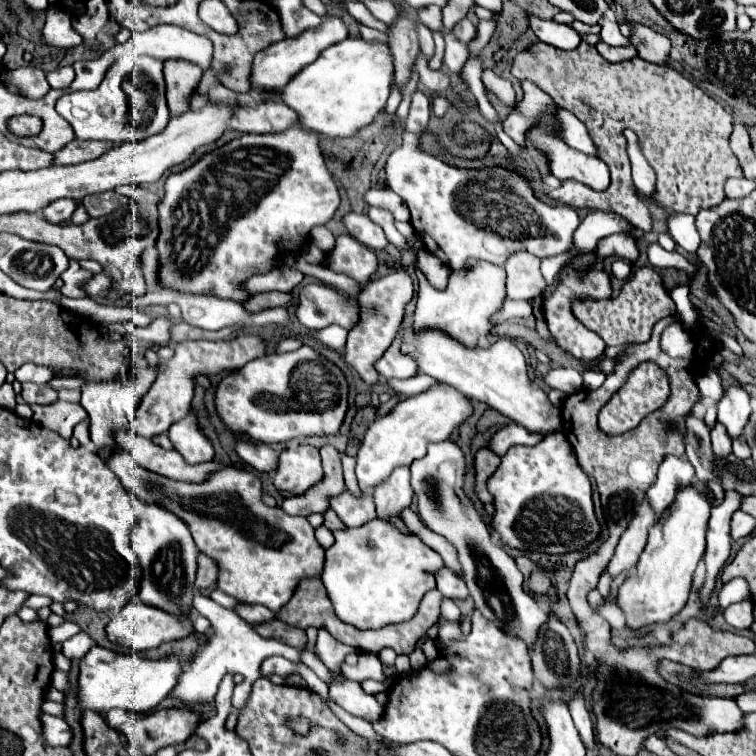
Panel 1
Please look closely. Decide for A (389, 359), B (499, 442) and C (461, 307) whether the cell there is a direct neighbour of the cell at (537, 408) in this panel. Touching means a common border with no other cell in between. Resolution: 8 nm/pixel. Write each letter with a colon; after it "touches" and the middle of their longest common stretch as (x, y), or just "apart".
A: touches (407, 354)
B: touches (528, 429)
C: touches (446, 332)

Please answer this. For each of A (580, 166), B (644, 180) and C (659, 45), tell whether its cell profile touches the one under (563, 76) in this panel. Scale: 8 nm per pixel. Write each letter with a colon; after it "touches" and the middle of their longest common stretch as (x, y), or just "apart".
A: touches (588, 185)
B: touches (645, 159)
C: touches (650, 61)

